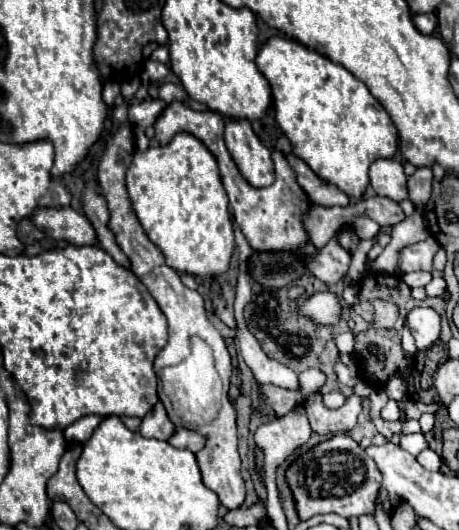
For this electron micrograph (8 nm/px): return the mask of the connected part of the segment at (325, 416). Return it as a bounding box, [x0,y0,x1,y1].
[306,381,370,435]

